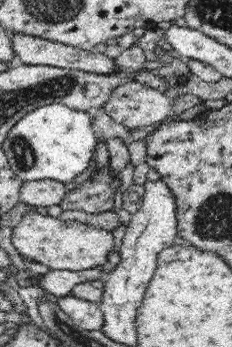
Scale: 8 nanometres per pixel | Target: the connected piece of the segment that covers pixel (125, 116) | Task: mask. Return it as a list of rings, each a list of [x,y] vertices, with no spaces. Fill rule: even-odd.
[[[132,80],[115,86],[103,104],[103,111],[114,123],[130,131],[158,124],[172,117],[170,107],[175,94],[162,94]]]

